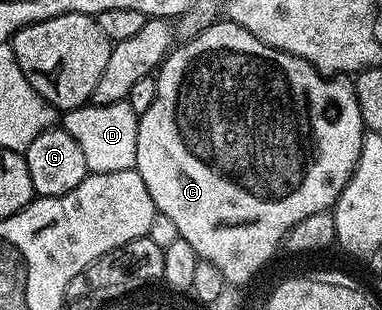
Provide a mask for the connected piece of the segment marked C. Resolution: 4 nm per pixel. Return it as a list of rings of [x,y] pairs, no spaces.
[[[222,18],[219,24],[210,24],[199,36],[191,38],[187,44],[179,43],[170,55],[162,61],[156,72],[158,85],[156,98],[148,110],[138,117],[138,133],[136,134],[136,158],[134,169],[144,178],[144,186],[148,186],[148,194],[152,194],[152,202],[157,215],[162,216],[175,229],[184,242],[196,250],[199,261],[206,260],[220,270],[224,280],[241,281],[249,285],[254,275],[265,269],[273,256],[278,255],[275,246],[282,244],[283,238],[296,226],[296,222],[304,222],[311,214],[320,214],[333,209],[339,194],[344,190],[348,178],[352,178],[356,162],[360,158],[360,150],[364,139],[364,125],[360,114],[360,102],[356,98],[356,90],[349,79],[338,74],[323,74],[312,67],[307,60],[293,56],[287,52],[276,50],[260,38],[248,34],[239,24],[230,23]]]

